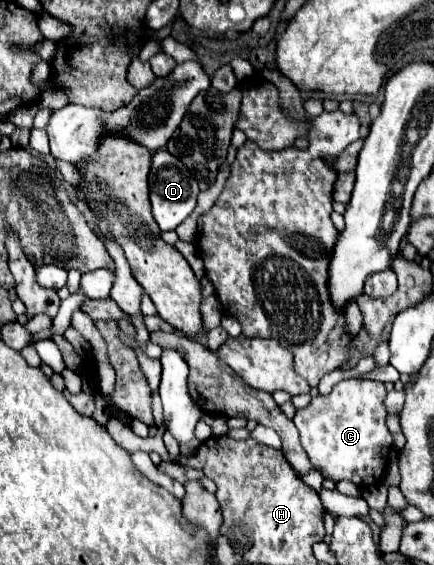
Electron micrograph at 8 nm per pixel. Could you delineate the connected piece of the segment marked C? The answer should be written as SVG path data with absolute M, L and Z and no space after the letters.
M342 380L330 394L318 394L306 408L296 412L294 426L300 432L302 448L324 478L334 482L350 480L360 488L382 480L388 464L388 452L392 448L392 434L386 426L384 398L386 390L382 382Z

